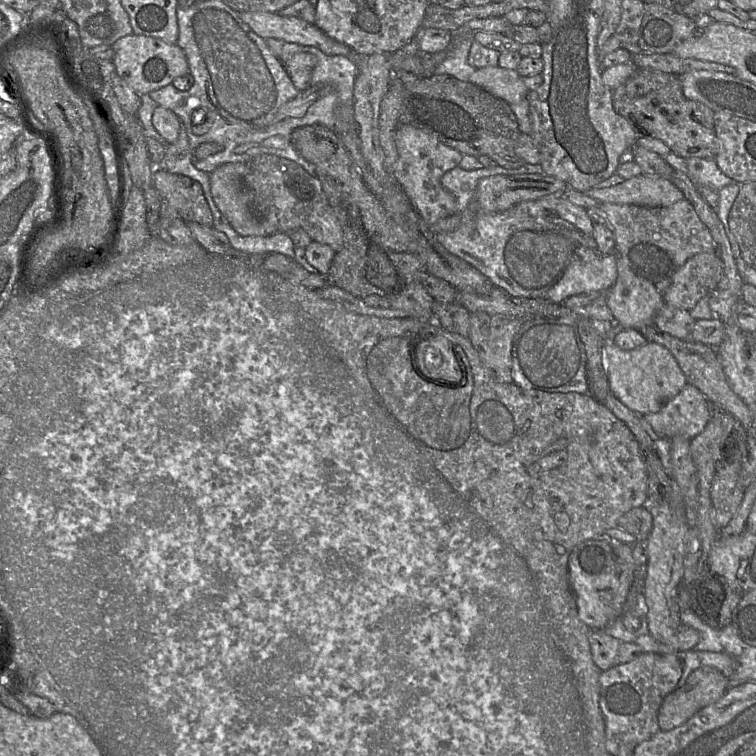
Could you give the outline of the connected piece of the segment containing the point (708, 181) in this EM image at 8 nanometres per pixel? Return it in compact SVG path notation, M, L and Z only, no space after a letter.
M687 158L687 175L696 186L707 186L715 190L736 183L719 168L715 158Z

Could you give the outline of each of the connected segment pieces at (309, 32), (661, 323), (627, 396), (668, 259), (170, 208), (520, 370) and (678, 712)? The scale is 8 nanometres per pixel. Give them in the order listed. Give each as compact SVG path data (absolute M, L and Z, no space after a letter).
M240 12L240 17L256 34L264 39L276 38L290 43L313 46L329 56L344 55L352 59L358 67L361 67L361 59L367 57L355 53L346 44L329 37L314 23L307 22L294 16L283 16L277 12Z
M665 303L656 313L652 323L661 332L680 340L689 340L695 319L687 310Z
M648 342L633 350L622 350L614 343L606 343L605 363L612 394L640 416L658 412L687 384L686 377L671 352L656 343Z
M686 198L662 207L613 203L599 206L613 227L617 256L625 260L636 276L654 285L662 281L671 283L674 274L694 255L715 251L710 230Z
M162 169L153 172L153 187L161 199L161 218L180 218L213 226L213 216L199 182Z
M579 315L533 319L526 322L513 340L513 382L525 390L551 393L589 394L586 350L577 330Z
M696 669L685 685L664 698L658 713L660 729L669 731L681 726L699 710L719 700L729 688L729 677L718 669Z

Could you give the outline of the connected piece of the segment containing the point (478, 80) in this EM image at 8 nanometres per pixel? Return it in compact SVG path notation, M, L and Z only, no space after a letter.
M500 66L477 68L471 75L469 82L508 104L518 103L527 98L529 92L523 78L515 70L501 68Z

